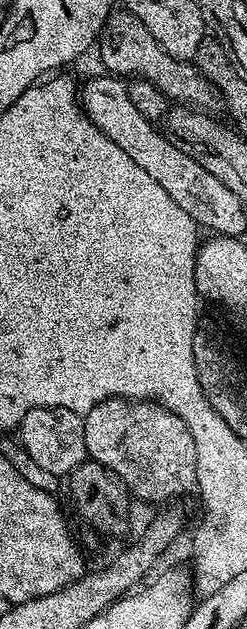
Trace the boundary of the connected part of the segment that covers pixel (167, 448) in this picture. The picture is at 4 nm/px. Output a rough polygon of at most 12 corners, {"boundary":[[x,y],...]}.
{"boundary":[[153,400],[83,416],[87,456],[135,498],[197,488],[196,443]]}

